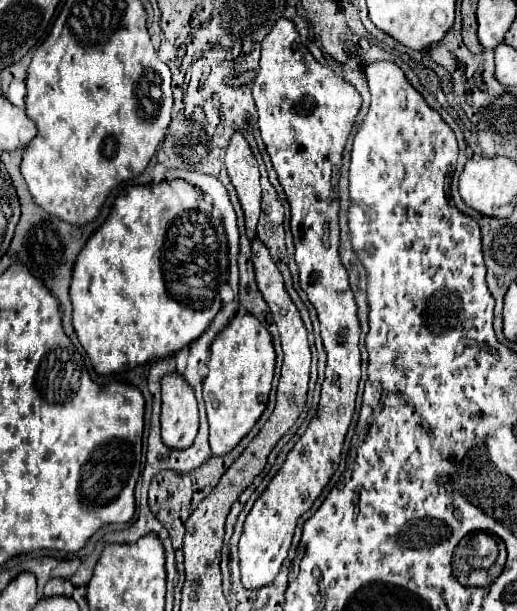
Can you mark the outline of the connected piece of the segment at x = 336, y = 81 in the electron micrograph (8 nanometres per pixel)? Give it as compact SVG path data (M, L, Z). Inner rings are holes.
M279 18L261 42L261 62L253 84L253 98L257 102L263 144L291 204L295 262L299 266L301 288L319 316L327 368L315 418L245 518L239 540L239 566L241 582L247 590L263 588L275 580L299 518L313 506L335 474L353 418L355 394L361 378L361 328L357 304L339 256L339 170L343 148L361 108L361 96L333 70L317 64L301 44L295 24Z

